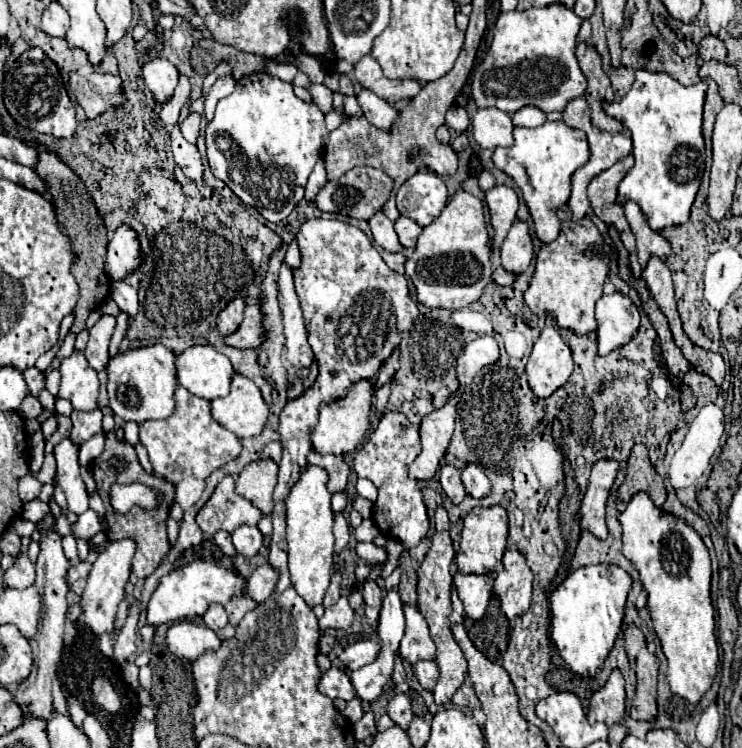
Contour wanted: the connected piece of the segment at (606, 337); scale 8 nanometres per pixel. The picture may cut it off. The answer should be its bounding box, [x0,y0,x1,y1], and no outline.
[596,292,640,356]

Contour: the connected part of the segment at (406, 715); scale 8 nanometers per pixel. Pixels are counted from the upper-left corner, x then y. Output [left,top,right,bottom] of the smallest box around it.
[388,694,414,730]

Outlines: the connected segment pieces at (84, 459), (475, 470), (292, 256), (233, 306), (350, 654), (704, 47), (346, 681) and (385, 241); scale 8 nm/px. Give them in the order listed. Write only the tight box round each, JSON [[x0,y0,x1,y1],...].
[[80,434,104,466],[462,464,490,498],[286,240,300,270],[218,298,244,334],[338,640,380,670],[698,36,726,62],[318,668,352,700],[370,212,402,254]]

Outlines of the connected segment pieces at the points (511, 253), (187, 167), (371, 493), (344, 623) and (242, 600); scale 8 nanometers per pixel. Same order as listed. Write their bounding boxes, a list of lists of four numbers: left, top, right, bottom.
[[502,220,534,276],[170,124,202,180],[356,480,376,502],[319,596,354,635],[226,596,258,628]]

